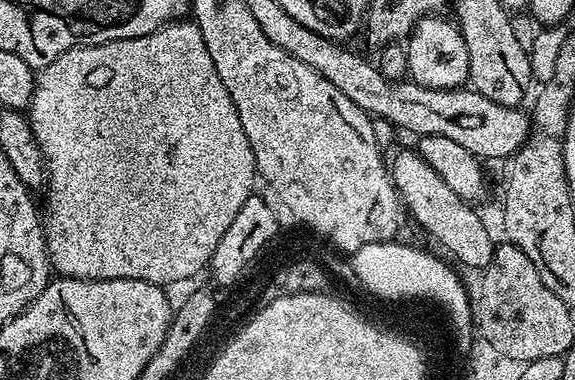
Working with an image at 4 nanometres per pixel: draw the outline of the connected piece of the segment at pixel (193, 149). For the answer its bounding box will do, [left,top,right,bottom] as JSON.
[27,19,258,286]

